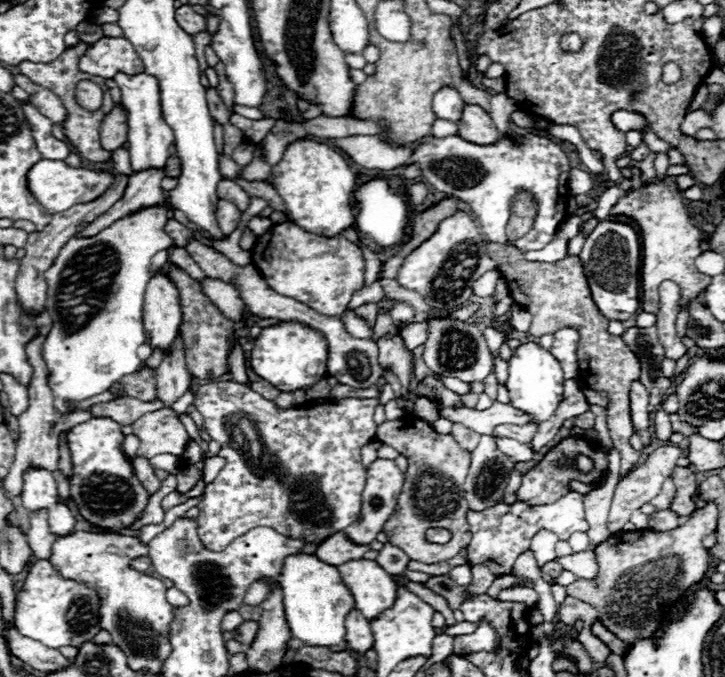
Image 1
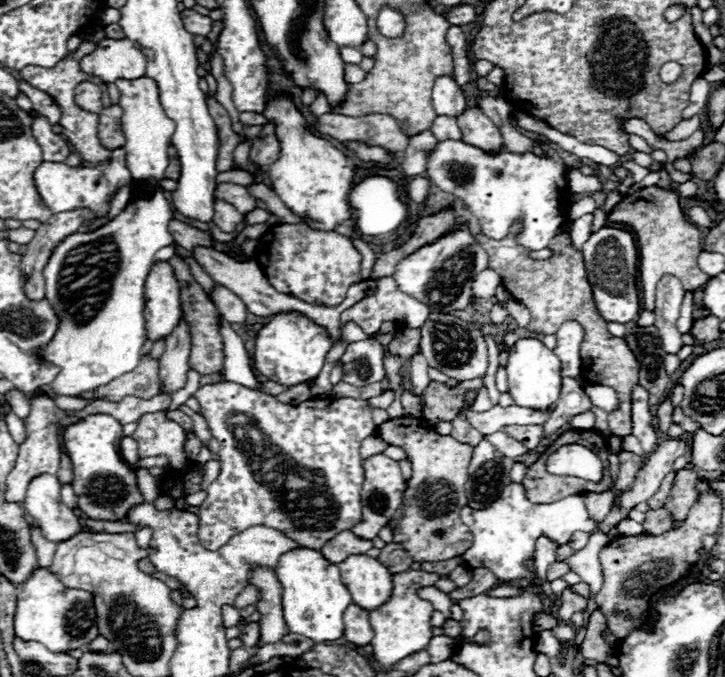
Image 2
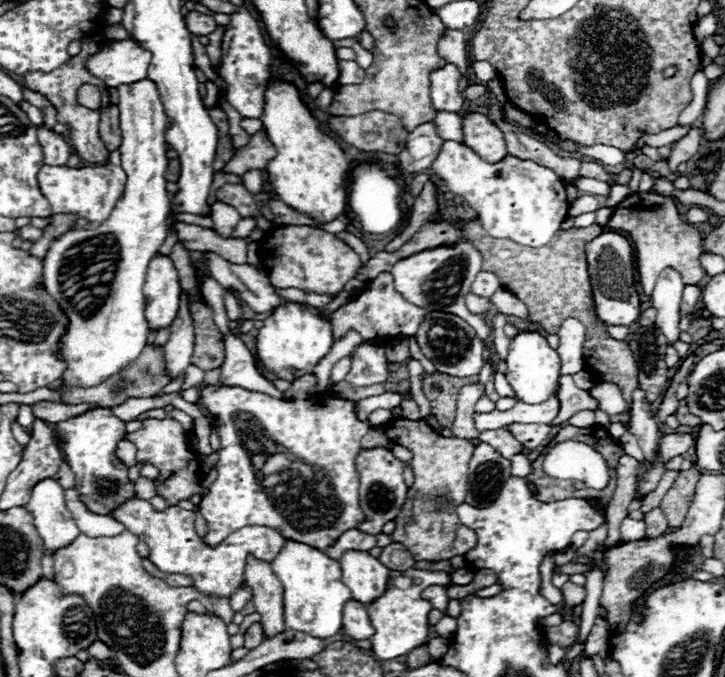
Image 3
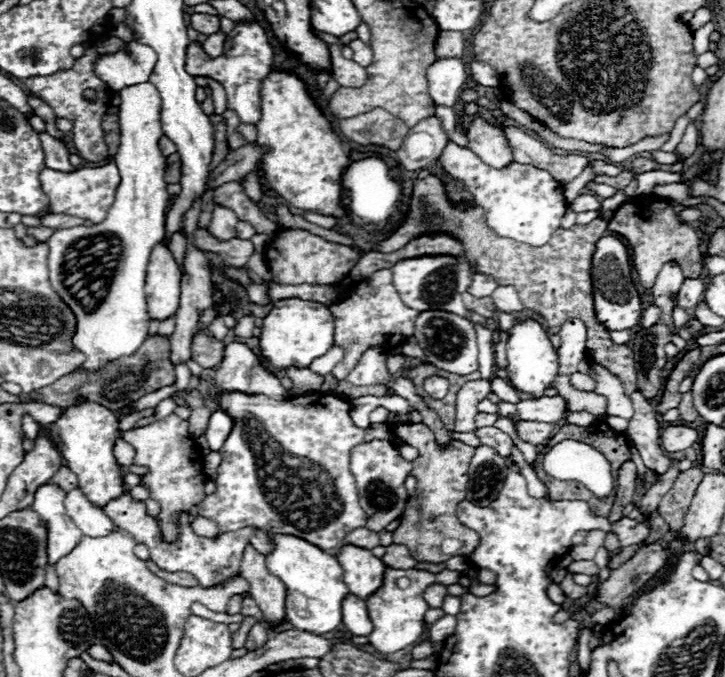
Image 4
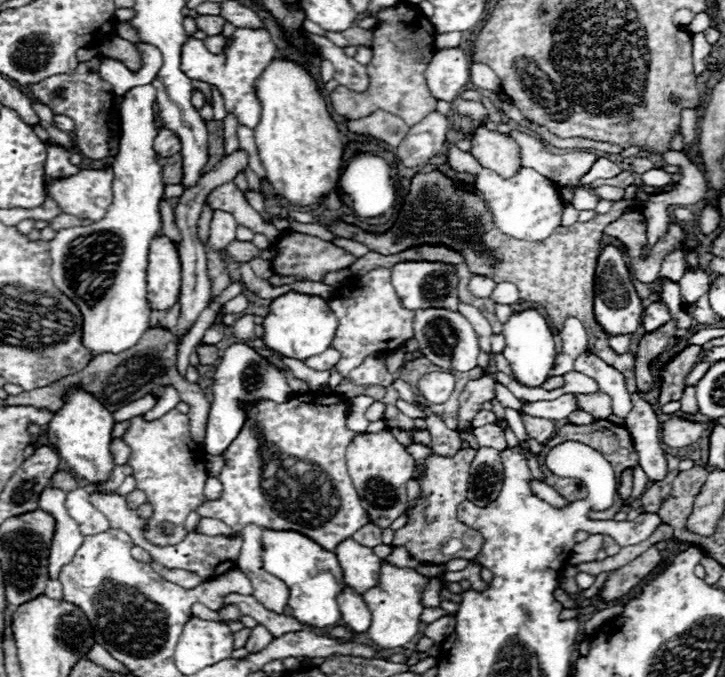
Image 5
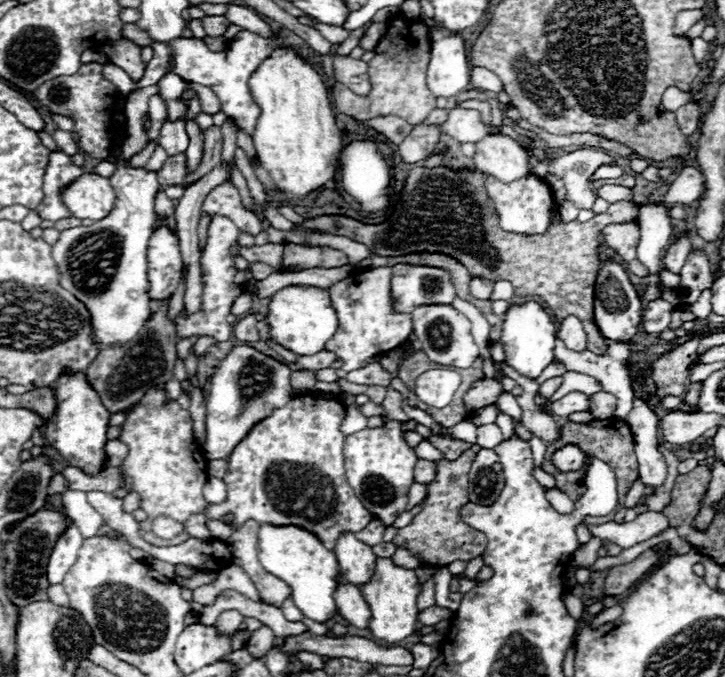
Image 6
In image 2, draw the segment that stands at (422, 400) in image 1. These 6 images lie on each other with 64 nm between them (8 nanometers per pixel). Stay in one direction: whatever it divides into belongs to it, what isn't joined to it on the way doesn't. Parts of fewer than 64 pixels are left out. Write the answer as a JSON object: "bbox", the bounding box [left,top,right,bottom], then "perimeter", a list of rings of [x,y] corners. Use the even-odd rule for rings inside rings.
{"bbox":[422,380,482,424],"perimeter":[[[464,380],[458,386],[450,388],[440,382],[430,382],[424,390],[424,410],[422,418],[438,424],[438,422],[452,422],[462,408],[462,396],[468,390],[480,390],[482,380]]]}

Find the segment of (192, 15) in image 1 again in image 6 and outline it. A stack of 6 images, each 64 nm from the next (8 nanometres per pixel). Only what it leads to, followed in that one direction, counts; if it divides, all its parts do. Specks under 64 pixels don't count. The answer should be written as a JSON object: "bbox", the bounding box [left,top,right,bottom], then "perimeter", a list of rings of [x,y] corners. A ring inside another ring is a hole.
{"bbox":[202,16,230,38],"perimeter":[[[206,16],[206,18],[202,18],[202,24],[206,30],[206,36],[216,38],[226,32],[226,28],[230,26],[230,20],[226,16]]]}

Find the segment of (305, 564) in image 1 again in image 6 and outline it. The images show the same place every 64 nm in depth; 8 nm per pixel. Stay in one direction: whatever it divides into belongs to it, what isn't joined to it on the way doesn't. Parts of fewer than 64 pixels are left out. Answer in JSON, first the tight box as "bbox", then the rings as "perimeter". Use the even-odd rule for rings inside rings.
{"bbox":[258,524,338,622],"perimeter":[[[262,524],[258,530],[258,558],[264,570],[278,576],[292,588],[294,604],[302,610],[302,614],[316,622],[326,622],[336,614],[334,604],[334,592],[338,588],[336,578],[338,572],[338,560],[334,552],[328,552],[316,536],[300,526],[274,526],[274,524]]]}

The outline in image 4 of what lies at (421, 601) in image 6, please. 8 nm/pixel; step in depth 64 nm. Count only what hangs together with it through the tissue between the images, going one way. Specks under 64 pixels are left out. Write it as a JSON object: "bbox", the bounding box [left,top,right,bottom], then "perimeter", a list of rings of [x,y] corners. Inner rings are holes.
{"bbox":[424,584,446,608],"perimeter":[[[430,584],[426,590],[424,590],[424,600],[430,608],[442,608],[442,602],[444,602],[444,596],[446,596],[446,586],[442,584]]]}

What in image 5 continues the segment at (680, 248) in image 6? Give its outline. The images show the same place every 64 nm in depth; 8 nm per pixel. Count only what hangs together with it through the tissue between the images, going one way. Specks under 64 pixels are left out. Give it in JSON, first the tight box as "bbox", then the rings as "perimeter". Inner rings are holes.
{"bbox":[660,250,686,280],"perimeter":[[[676,250],[672,254],[666,256],[666,260],[662,262],[660,268],[660,278],[672,278],[672,280],[680,280],[684,274],[684,260],[686,260],[686,252],[684,250]]]}

